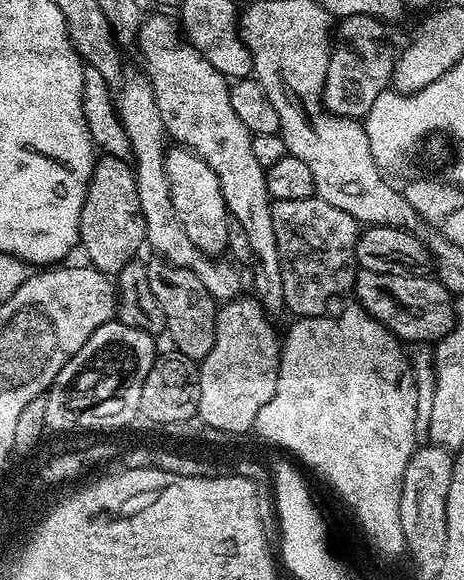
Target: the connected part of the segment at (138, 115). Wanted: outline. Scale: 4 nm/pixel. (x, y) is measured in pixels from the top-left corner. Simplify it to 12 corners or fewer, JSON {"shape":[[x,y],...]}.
{"shape":[[145,72],[116,93],[146,228],[159,258],[191,269],[215,302],[242,285],[188,239],[168,187],[168,138]]}

